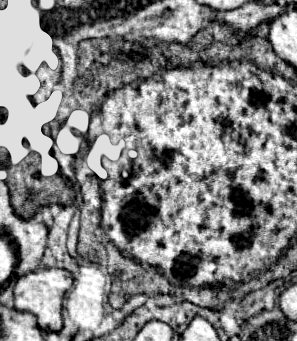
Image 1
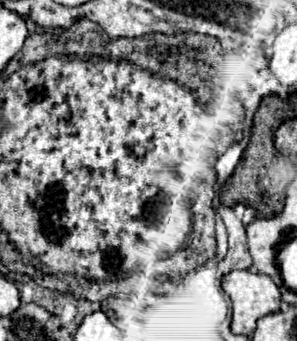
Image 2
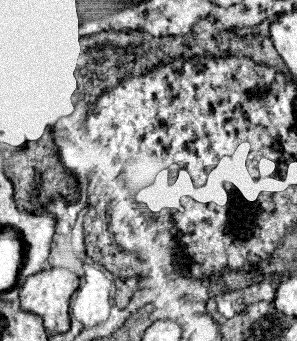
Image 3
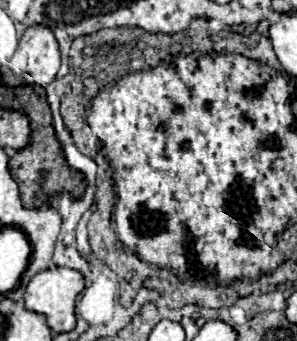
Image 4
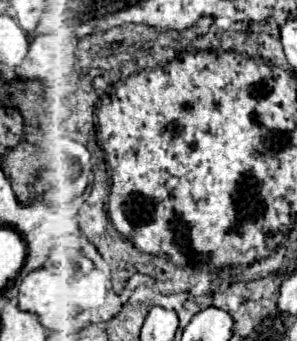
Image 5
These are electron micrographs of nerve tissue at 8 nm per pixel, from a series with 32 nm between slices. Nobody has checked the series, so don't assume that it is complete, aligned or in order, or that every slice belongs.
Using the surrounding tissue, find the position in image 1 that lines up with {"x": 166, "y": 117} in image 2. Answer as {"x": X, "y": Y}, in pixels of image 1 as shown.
{"x": 132, "y": 121}

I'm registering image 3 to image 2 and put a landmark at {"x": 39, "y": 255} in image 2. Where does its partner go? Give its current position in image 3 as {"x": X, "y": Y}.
{"x": 254, "y": 255}

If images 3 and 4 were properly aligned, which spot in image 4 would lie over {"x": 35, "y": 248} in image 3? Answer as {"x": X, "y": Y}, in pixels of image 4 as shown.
{"x": 39, "y": 250}

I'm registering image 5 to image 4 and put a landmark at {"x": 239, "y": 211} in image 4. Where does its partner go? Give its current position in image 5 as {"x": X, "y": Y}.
{"x": 247, "y": 211}

